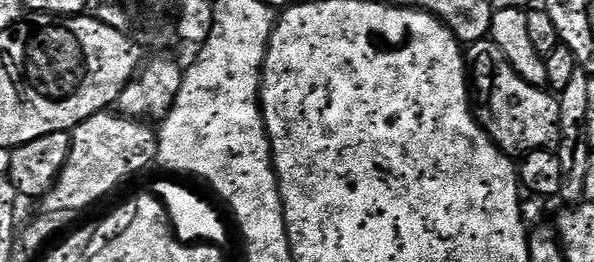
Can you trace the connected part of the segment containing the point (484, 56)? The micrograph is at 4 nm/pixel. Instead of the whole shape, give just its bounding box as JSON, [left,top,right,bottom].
[464,38,560,154]

